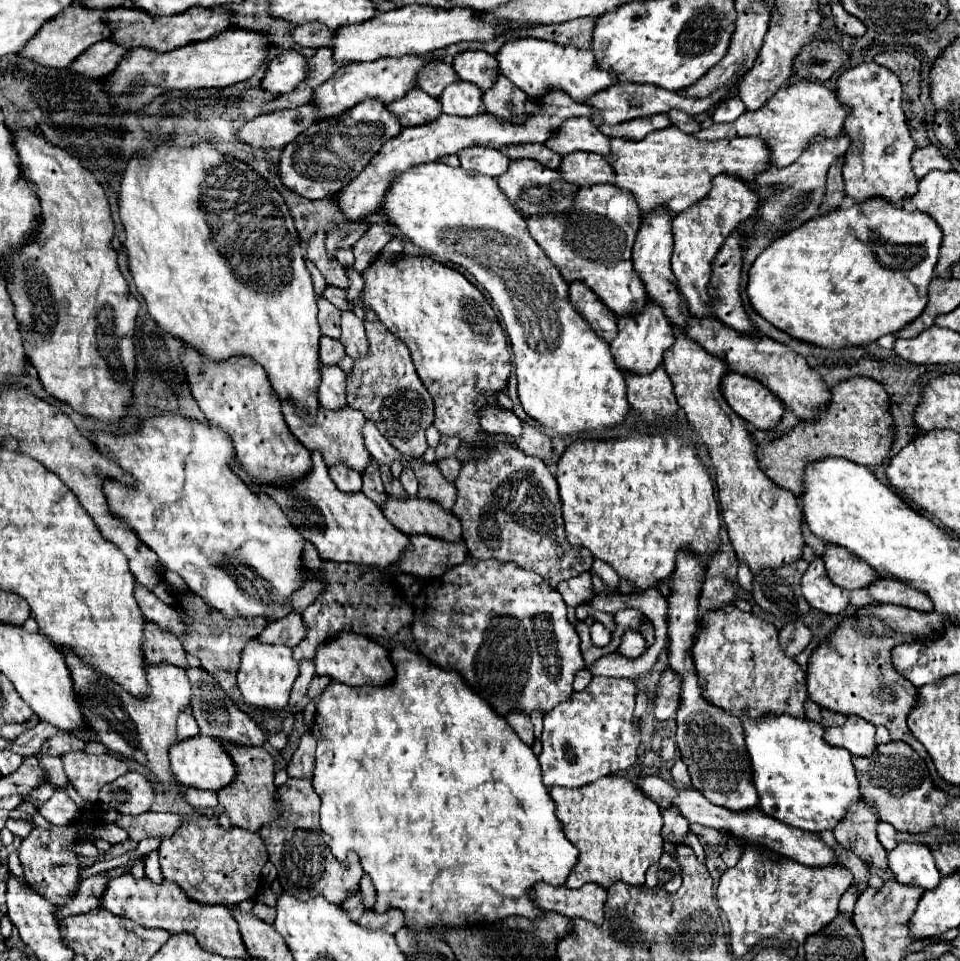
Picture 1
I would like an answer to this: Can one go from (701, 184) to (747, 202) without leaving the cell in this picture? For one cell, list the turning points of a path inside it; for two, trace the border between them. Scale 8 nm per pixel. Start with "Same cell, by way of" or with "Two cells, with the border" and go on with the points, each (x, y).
Two cells, with the border (695, 203), (698, 203), (699, 201), (701, 201), (701, 199), (707, 197), (709, 191), (711, 191), (713, 179), (717, 175), (732, 175)

